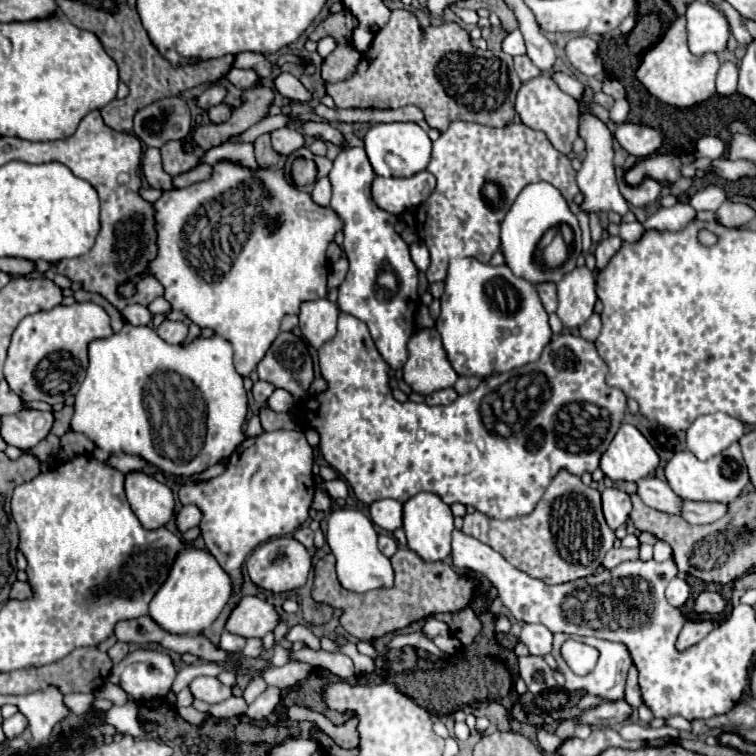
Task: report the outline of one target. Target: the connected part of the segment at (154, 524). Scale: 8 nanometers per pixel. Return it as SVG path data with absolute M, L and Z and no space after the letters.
M142 472L126 474L126 496L132 512L146 530L162 528L174 516L172 490Z

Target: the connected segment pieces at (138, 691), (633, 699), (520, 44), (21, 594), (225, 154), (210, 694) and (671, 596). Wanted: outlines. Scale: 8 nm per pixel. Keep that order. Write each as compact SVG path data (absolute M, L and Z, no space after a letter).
M138 648L120 664L112 666L108 680L122 686L134 700L152 700L164 698L172 688L174 678L176 670L166 652Z
M632 666L630 672L628 672L626 702L628 702L632 708L638 708L638 706L642 704L642 694L640 694L640 686L638 686L638 670L636 670L636 666Z
M518 30L510 32L508 36L504 36L504 42L502 42L502 50L510 56L522 56L526 54L526 46L524 46L524 38Z
M16 580L16 582L12 584L12 588L10 588L10 598L24 600L24 598L28 598L30 594L32 594L32 590L30 590L28 582L20 582L20 580Z
M226 142L224 146L218 146L216 150L208 150L208 154L204 156L204 162L208 162L208 164L218 164L220 160L234 162L252 172L258 170L258 164L254 160L254 144L252 142Z
M200 676L190 682L190 690L194 698L200 698L206 704L220 704L232 696L232 688L224 686L218 678Z
M674 578L666 588L666 600L676 608L682 606L688 600L688 596L690 596L690 586L682 578Z

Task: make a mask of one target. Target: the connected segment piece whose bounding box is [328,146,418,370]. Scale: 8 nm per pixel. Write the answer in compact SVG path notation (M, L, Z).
M344 146L328 174L332 184L330 208L344 224L342 248L350 260L350 270L340 284L338 308L366 322L378 352L390 368L398 370L408 358L408 338L416 332L414 314L418 306L418 270L410 258L408 244L396 234L396 216L380 210L370 196L374 176L372 164L360 146Z

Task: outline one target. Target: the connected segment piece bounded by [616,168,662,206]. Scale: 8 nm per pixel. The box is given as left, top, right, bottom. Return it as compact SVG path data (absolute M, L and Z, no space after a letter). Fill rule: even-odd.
M622 168L616 170L616 178L618 178L618 186L620 186L620 194L626 198L628 204L632 206L648 206L656 202L656 196L660 192L660 184L648 186L648 184L640 184L640 186L628 186L622 178Z

